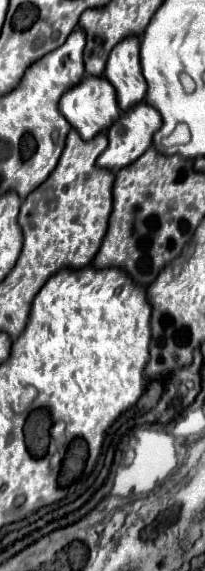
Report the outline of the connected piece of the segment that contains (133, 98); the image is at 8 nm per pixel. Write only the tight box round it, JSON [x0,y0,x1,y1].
[104,38,146,112]

